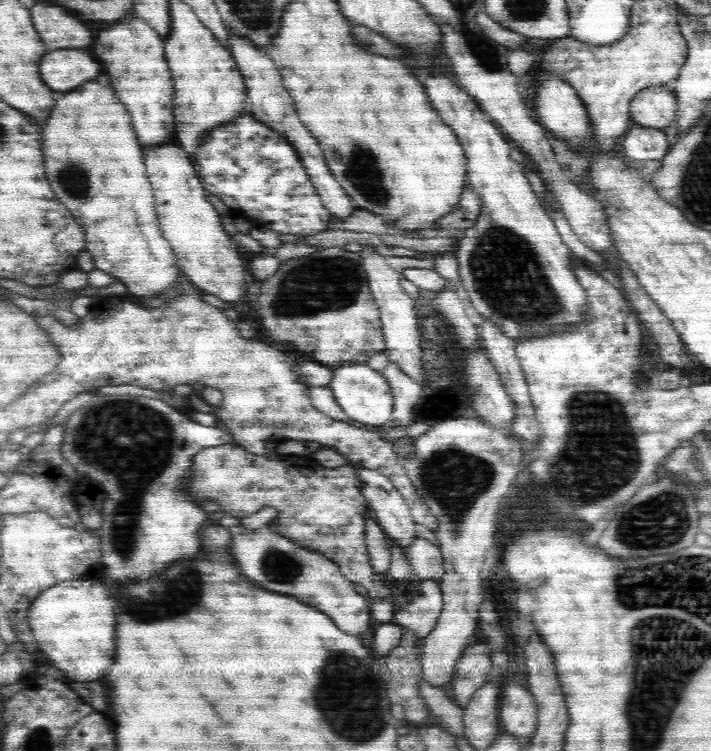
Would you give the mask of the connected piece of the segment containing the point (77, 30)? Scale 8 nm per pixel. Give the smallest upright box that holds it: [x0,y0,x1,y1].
[30,6,92,50]

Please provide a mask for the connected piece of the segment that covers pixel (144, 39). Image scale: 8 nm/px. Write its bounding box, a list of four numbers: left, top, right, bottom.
[94,15,175,152]

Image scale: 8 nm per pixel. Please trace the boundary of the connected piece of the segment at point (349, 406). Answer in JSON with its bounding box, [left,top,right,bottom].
[330,363,394,424]

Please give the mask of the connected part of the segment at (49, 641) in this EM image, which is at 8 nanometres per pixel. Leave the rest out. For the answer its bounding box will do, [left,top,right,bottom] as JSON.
[28,577,116,680]

